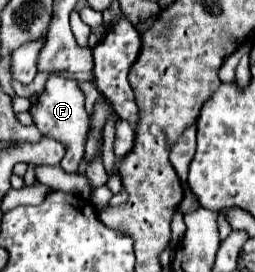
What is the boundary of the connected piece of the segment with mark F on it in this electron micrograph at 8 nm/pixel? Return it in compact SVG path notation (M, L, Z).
M50 75L46 81L44 93L38 95L38 101L30 109L34 125L40 129L40 133L44 133L48 137L48 129L50 129L50 137L68 137L66 139L66 155L60 163L60 167L66 173L76 173L82 159L84 159L84 153L86 153L88 113L84 109L84 101L86 101L86 97L84 97L80 83L76 79Z

